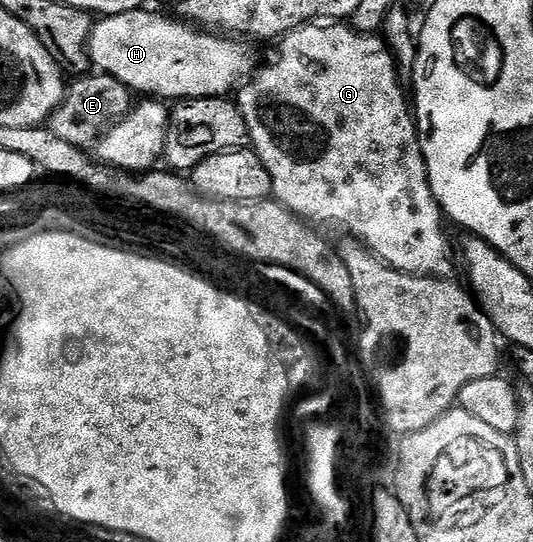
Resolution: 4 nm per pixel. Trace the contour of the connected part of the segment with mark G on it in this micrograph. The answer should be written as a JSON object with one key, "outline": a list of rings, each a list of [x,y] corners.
{"outline":[[[307,23],[301,29],[294,29],[285,34],[277,45],[278,54],[271,59],[270,65],[264,67],[262,65],[236,93],[236,104],[244,115],[249,144],[254,154],[264,163],[264,167],[268,167],[268,175],[274,188],[273,200],[281,203],[285,209],[291,209],[307,222],[323,221],[326,225],[335,225],[336,228],[343,229],[346,235],[357,239],[394,269],[415,273],[417,277],[449,278],[453,274],[450,272],[454,269],[454,249],[450,246],[450,237],[446,234],[445,227],[442,226],[443,211],[438,206],[438,200],[432,195],[424,155],[418,142],[416,118],[408,100],[407,90],[406,93],[402,90],[402,81],[398,78],[400,76],[398,63],[389,45],[381,36],[358,33],[346,23]]]}

